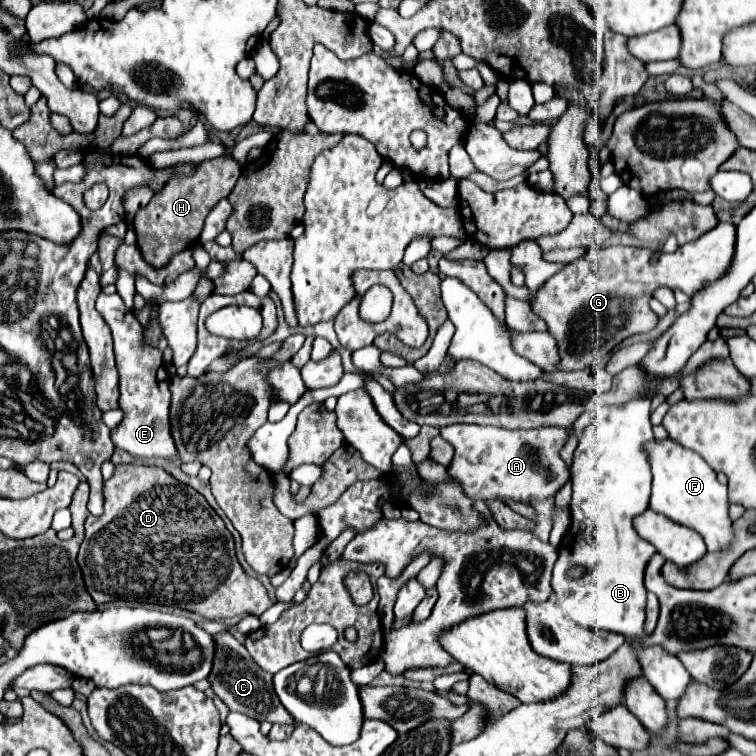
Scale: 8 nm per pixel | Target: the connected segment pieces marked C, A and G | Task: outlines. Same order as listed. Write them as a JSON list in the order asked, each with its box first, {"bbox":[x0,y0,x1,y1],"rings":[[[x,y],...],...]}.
[{"bbox":[208,631,296,725],"rings":[[[228,631],[214,633],[216,637],[216,657],[212,663],[212,673],[208,675],[208,681],[212,685],[212,691],[228,705],[230,711],[244,713],[256,721],[268,721],[278,725],[294,725],[296,721],[290,717],[290,713],[280,705],[280,699],[276,697],[276,691],[272,689],[272,675],[264,669],[260,669],[246,647],[236,641],[236,637]]]},{"bbox":[440,425,570,501],"rings":[[[450,425],[442,427],[440,435],[456,449],[452,465],[448,469],[464,489],[464,495],[472,501],[478,499],[514,499],[514,501],[538,501],[556,495],[560,485],[570,479],[566,463],[560,459],[560,449],[566,443],[568,431],[560,427],[540,429],[500,429],[486,425]]]},{"bbox":[484,223,736,371],"rings":[[[718,223],[700,239],[678,247],[674,253],[660,253],[658,259],[652,259],[652,249],[610,245],[586,251],[580,259],[564,265],[534,293],[510,283],[510,253],[506,249],[492,251],[484,259],[484,265],[494,281],[502,285],[504,293],[516,299],[526,299],[534,313],[546,321],[548,331],[558,341],[558,371],[576,371],[590,367],[600,357],[606,357],[624,339],[636,333],[648,333],[656,327],[658,317],[648,303],[658,287],[668,287],[672,291],[680,289],[686,295],[694,295],[704,281],[724,275],[732,263],[734,245],[736,227],[732,223]]]}]

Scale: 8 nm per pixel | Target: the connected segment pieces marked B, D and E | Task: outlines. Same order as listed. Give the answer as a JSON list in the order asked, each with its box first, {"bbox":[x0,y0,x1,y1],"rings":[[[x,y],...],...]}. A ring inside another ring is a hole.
[{"bbox":[549,393,656,639],"rings":[[[644,393],[620,407],[604,407],[592,417],[592,423],[582,431],[572,463],[572,489],[574,489],[570,501],[572,523],[570,523],[570,531],[566,531],[560,543],[558,561],[552,573],[552,589],[556,595],[552,593],[549,597],[556,601],[564,617],[576,621],[580,627],[588,627],[594,631],[622,633],[626,639],[644,637],[644,629],[642,629],[646,617],[644,569],[652,559],[652,555],[656,553],[656,549],[648,541],[644,541],[632,525],[632,519],[648,507],[648,499],[650,499],[652,475],[650,475],[648,459],[642,451],[644,443],[654,437],[652,423],[650,423],[650,401],[652,397]],[[572,565],[584,565],[588,573],[580,579],[568,579],[566,571]]]},{"bbox":[78,463,272,619],"rings":[[[126,463],[116,465],[112,479],[104,481],[104,497],[104,515],[86,519],[86,535],[78,553],[84,583],[96,605],[110,601],[160,603],[190,609],[204,619],[226,619],[236,615],[260,617],[272,605],[262,583],[248,577],[240,567],[234,553],[234,539],[218,513],[198,491],[176,481],[164,469]]]},{"bbox":[96,293,176,457],"rings":[[[100,293],[96,299],[96,309],[112,331],[116,369],[120,373],[120,409],[124,411],[124,419],[118,427],[112,429],[112,443],[136,457],[176,457],[176,447],[168,423],[170,375],[162,363],[162,351],[144,343],[142,325],[124,305],[118,293]]]}]

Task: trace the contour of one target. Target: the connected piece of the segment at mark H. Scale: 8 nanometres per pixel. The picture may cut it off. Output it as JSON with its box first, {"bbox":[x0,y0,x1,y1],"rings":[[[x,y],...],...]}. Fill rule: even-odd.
{"bbox":[134,157,240,267],"rings":[[[216,157],[196,165],[192,175],[174,175],[168,179],[164,189],[156,191],[146,207],[142,207],[134,217],[134,229],[138,237],[138,247],[144,259],[152,267],[164,267],[174,253],[192,247],[204,227],[206,215],[212,207],[230,195],[234,183],[240,177],[240,163],[234,157]]]}

